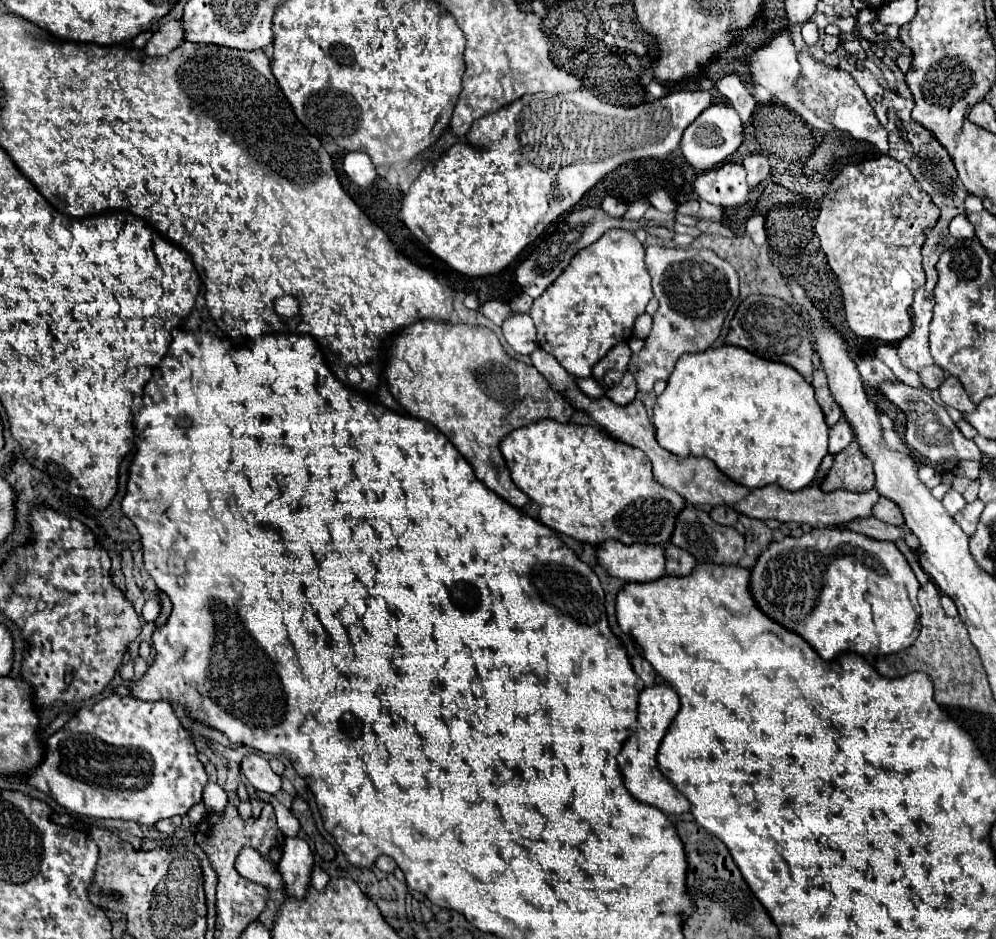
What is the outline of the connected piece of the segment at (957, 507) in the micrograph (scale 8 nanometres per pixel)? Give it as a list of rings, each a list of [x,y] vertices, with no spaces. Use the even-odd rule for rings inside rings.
[[[950,488],[950,490],[946,492],[946,496],[942,498],[942,504],[944,504],[946,512],[948,512],[950,516],[954,516],[956,512],[960,512],[960,510],[966,506],[966,500],[964,500],[964,496],[962,496],[960,492],[956,492],[954,488]]]

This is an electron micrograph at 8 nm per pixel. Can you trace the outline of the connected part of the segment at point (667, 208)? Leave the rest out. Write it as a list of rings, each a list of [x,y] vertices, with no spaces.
[[[656,190],[656,192],[652,192],[652,194],[648,196],[648,200],[650,200],[650,204],[652,204],[656,210],[660,210],[660,212],[676,212],[676,204],[672,202],[672,198],[668,196],[666,190]]]

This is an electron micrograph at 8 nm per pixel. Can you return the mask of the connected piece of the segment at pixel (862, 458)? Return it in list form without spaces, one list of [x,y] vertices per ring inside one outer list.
[[[852,442],[836,454],[834,466],[826,474],[820,488],[824,492],[868,492],[874,488],[874,462],[862,452],[858,442]]]

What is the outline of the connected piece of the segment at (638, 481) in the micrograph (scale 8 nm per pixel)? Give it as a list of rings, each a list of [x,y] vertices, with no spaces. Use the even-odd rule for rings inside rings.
[[[538,420],[510,432],[500,442],[500,452],[512,474],[514,484],[538,504],[542,524],[558,534],[566,534],[578,542],[600,544],[604,540],[620,540],[624,544],[644,542],[664,546],[670,542],[674,518],[686,506],[686,500],[670,488],[660,486],[650,470],[650,460],[642,450],[628,446],[600,428],[580,424],[560,424],[554,420]]]

